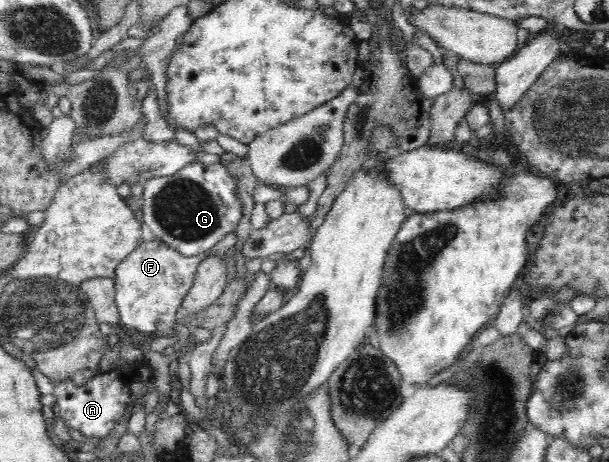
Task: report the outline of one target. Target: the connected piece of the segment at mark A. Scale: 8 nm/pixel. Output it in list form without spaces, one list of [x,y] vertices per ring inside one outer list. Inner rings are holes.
[[[144,361],[142,363],[125,364],[99,372],[83,385],[76,385],[70,379],[52,383],[38,371],[32,371],[36,386],[41,394],[56,397],[56,411],[72,429],[80,431],[86,437],[106,437],[115,425],[118,425],[126,411],[132,411],[136,405],[140,407],[142,397],[156,388],[156,372]]]

